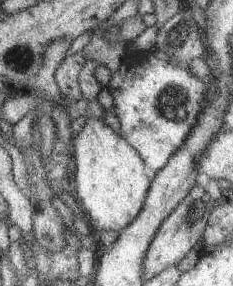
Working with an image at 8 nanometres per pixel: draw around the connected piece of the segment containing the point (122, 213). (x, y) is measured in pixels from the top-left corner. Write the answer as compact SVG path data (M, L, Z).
M88 118L82 131L73 138L74 181L77 201L95 234L122 231L130 225L146 199L150 182L142 156L121 135L97 118Z

